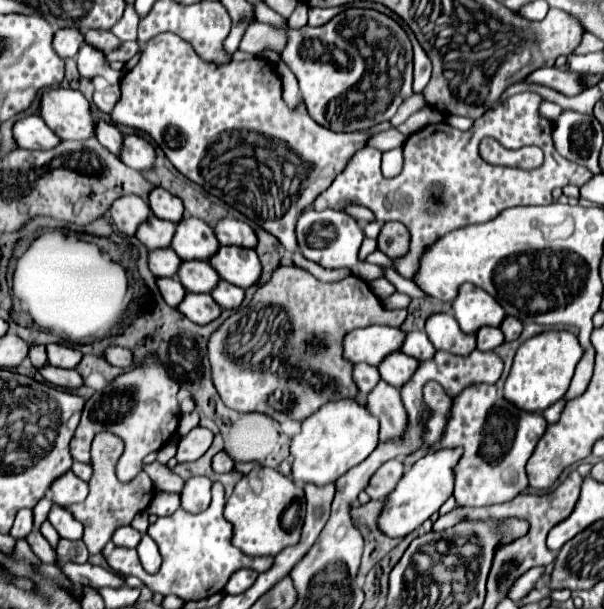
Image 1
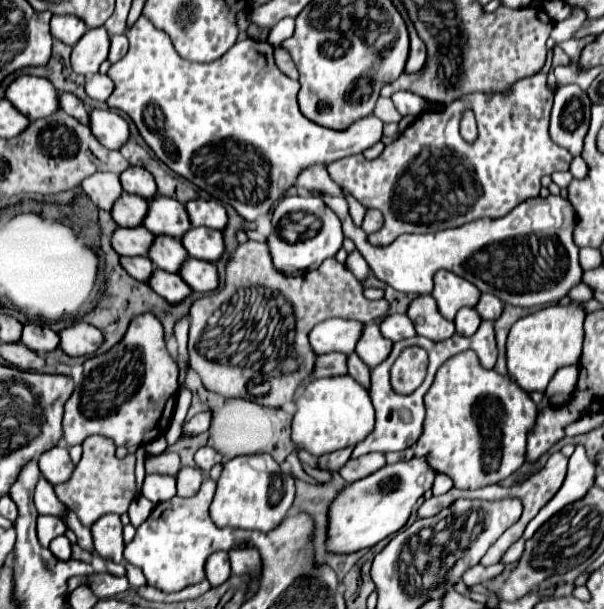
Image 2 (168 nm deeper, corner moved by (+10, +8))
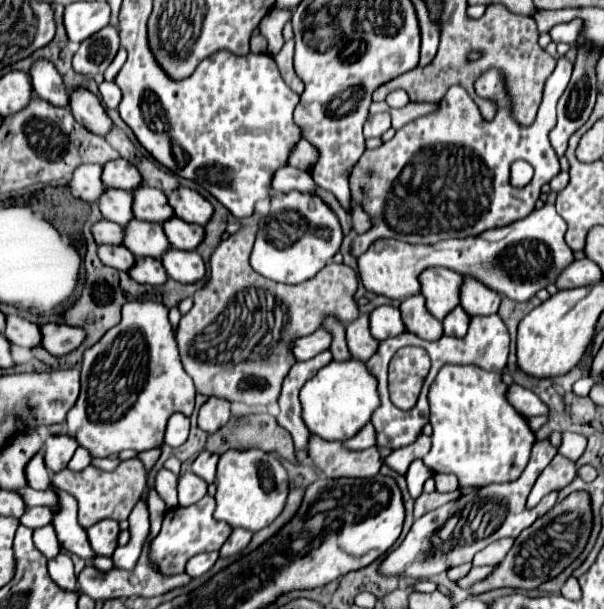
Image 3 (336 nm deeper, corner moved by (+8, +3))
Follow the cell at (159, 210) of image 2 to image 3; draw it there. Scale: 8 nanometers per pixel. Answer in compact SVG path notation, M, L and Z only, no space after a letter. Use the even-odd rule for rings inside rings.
M138 185L138 189L134 189L132 195L134 195L134 217L136 219L164 223L166 219L174 217L174 211L168 205L168 199L160 189Z

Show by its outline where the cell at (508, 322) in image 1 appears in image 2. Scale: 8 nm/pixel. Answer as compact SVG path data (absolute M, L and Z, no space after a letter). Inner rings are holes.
M482 294L480 302L476 304L476 312L482 316L482 320L498 320L502 314L502 302L496 300L496 296Z

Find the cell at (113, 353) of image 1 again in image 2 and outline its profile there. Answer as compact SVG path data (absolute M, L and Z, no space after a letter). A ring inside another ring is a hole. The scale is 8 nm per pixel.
M78 322L60 332L60 348L68 356L92 356L102 344L104 334L86 322Z

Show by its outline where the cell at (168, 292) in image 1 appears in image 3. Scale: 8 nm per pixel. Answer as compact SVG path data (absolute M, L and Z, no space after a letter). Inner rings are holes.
M98 245L98 257L104 265L128 271L134 265L134 255L124 245Z

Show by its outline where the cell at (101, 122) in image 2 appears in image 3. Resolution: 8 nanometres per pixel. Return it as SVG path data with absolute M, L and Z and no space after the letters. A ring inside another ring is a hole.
M76 87L68 91L68 107L80 125L84 125L86 129L98 135L106 135L108 129L112 127L112 121L106 115L100 99L94 93L90 93L88 89Z

